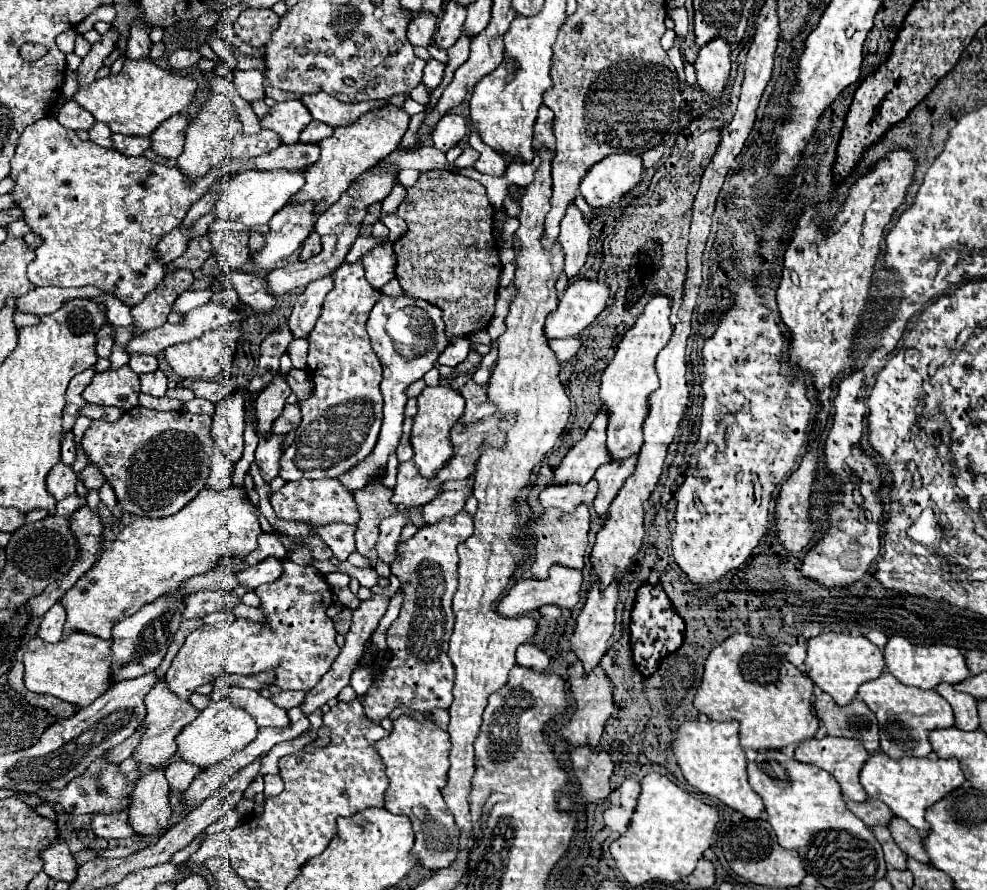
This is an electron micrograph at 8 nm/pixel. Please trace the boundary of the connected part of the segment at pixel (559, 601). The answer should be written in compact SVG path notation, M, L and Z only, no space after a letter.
M554 564L550 568L550 576L546 580L536 580L536 578L524 578L520 582L516 582L510 592L500 600L498 604L498 614L506 616L506 618L516 618L516 616L524 616L530 614L534 610L538 610L540 606L546 604L554 604L560 608L574 608L580 602L580 592L582 592L582 572L574 570L574 568L566 568L562 564Z

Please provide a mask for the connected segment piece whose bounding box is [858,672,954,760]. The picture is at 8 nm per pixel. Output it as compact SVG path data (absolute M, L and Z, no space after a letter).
M884 672L880 678L862 684L858 690L858 698L866 702L868 708L876 714L880 728L880 750L892 760L904 756L928 756L932 752L928 734L938 728L954 726L952 706L938 692L904 686L890 672Z

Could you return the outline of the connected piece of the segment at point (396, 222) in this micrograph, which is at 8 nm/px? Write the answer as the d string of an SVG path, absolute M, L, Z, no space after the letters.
M390 214L390 216L384 216L382 222L388 226L389 229L389 241L394 243L404 232L406 232L406 224L404 220L398 216L398 214Z

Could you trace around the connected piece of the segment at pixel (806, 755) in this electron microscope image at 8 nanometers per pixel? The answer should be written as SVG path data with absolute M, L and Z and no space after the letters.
M826 736L826 738L822 738L822 740L812 738L812 740L804 742L804 744L800 744L800 746L796 748L796 756L794 756L794 758L796 758L798 762L814 764L814 766L818 766L818 768L830 772L830 774L838 780L838 784L840 784L840 788L842 788L842 794L844 794L848 800L866 802L868 796L864 796L864 788L862 788L858 776L860 776L860 770L862 770L864 762L868 760L868 756L870 756L870 754L864 750L864 746L860 744L860 740L848 740L848 738L832 738L832 736Z

